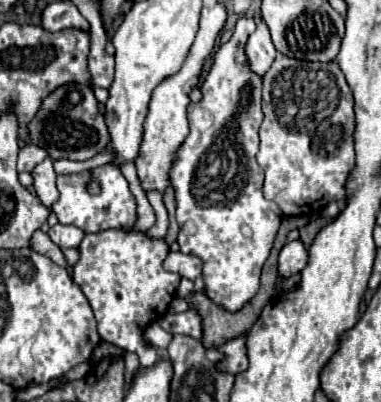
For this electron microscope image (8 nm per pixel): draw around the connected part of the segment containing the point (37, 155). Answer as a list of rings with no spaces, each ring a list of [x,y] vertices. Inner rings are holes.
[[[27,143],[21,151],[19,151],[19,161],[17,161],[17,169],[19,171],[33,171],[37,163],[41,163],[47,155],[47,151],[43,147],[37,147],[33,143]]]

